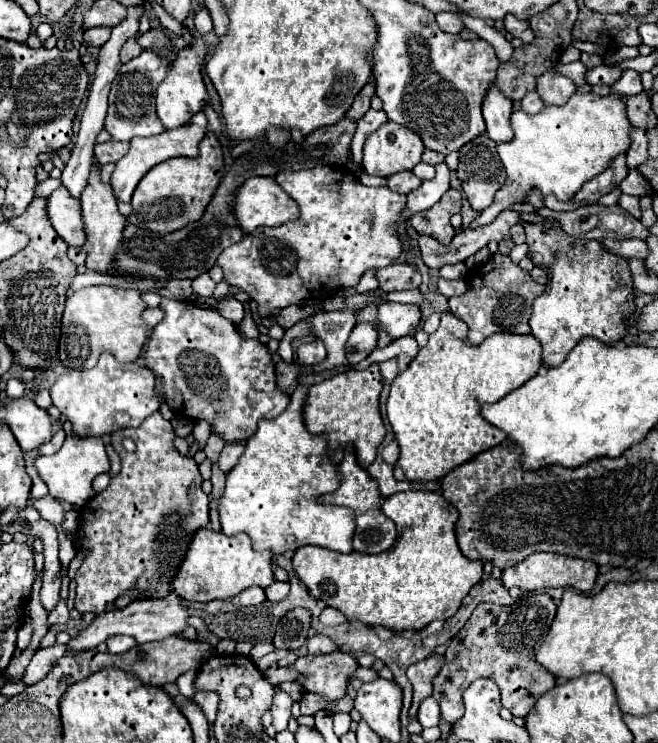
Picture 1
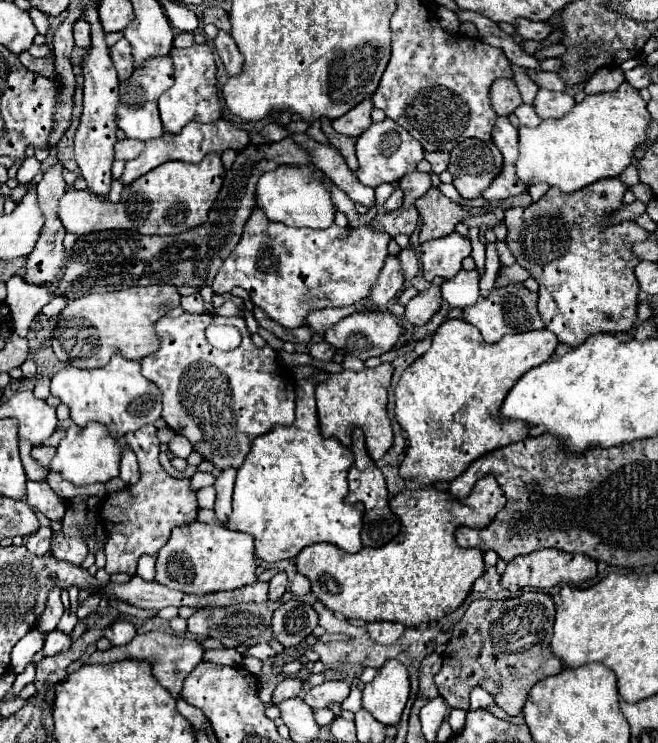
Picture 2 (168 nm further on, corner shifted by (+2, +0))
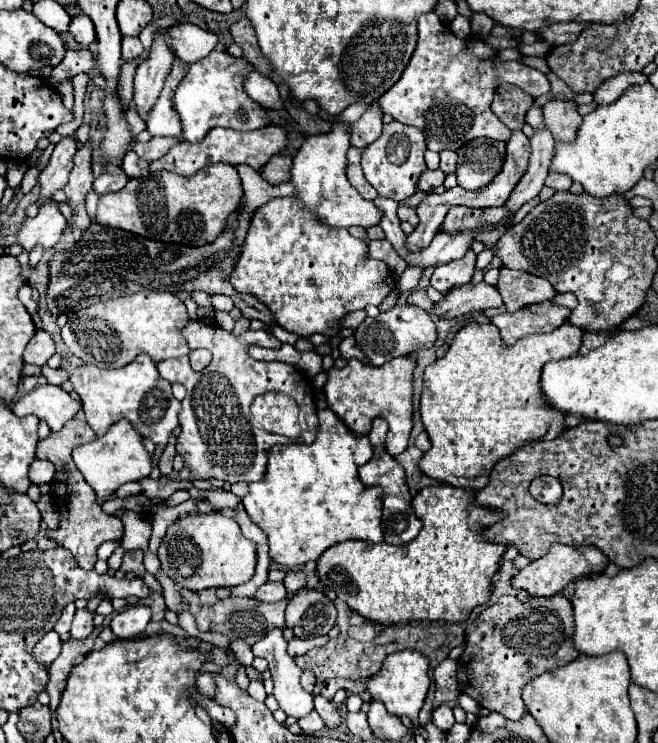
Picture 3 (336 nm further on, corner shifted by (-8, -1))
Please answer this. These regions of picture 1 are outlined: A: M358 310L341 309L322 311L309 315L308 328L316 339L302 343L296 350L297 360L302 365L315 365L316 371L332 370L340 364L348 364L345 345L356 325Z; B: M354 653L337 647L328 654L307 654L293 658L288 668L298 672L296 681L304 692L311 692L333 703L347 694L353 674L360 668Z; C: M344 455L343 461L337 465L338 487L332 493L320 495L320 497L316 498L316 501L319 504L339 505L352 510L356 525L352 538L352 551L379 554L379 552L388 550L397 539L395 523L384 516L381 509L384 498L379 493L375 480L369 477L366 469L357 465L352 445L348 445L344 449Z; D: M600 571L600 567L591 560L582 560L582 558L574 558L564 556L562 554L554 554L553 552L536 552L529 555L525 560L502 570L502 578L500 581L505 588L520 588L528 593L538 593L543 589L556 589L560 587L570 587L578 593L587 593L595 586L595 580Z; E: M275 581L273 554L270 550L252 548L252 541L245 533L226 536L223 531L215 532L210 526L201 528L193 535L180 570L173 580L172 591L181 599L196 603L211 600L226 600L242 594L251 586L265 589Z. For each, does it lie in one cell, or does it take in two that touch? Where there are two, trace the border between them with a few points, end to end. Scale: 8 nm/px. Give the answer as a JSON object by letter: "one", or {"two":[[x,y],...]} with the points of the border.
{"A":{"two":[[316,338],[318,337],[323,342],[326,356],[315,365]]},"B":"one","C":"one","D":"one","E":"one"}

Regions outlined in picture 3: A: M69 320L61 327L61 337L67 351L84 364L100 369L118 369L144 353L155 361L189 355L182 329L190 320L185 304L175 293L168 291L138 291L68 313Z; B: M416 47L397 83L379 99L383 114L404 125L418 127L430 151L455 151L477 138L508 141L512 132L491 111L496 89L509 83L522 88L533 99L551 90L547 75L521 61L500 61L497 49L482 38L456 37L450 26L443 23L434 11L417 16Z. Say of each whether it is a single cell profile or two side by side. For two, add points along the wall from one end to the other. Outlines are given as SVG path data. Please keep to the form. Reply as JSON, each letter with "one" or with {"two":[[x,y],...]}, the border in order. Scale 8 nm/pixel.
{"A":"one","B":"one"}

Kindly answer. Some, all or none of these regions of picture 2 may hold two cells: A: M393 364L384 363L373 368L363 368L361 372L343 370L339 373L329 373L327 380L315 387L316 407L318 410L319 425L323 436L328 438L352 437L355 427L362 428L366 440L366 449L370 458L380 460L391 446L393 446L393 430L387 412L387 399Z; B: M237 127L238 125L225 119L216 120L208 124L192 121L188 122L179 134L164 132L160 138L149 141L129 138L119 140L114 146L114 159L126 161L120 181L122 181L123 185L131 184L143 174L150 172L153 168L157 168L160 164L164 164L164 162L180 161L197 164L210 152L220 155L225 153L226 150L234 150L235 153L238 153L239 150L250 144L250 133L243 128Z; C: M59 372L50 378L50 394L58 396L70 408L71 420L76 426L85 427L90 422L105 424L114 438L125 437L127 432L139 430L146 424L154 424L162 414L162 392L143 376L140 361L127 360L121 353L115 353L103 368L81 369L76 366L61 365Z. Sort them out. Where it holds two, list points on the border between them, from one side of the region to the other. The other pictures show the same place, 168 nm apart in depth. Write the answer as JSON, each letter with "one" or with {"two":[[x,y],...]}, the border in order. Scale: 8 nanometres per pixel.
{"A":"one","B":{"two":[[146,141],[144,148],[134,158],[126,161]]},"C":"one"}

